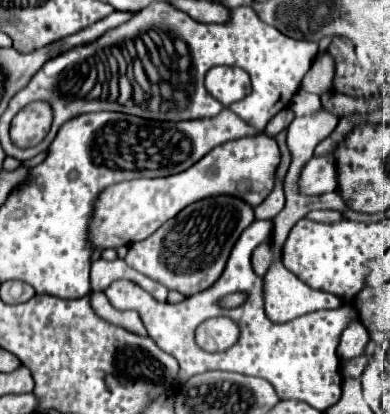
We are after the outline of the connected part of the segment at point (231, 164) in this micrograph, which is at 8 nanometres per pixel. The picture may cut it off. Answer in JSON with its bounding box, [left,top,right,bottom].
[89,134,281,248]

